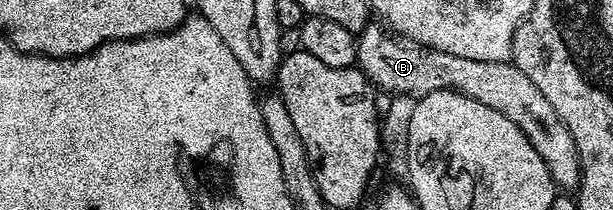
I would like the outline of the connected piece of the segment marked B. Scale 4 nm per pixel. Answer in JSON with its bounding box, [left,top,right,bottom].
[356,23,581,191]

